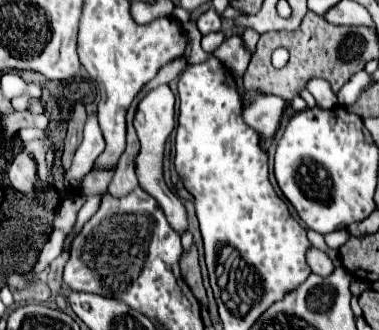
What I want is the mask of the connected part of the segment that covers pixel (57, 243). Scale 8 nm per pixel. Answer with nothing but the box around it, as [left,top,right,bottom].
[31,231,65,274]

